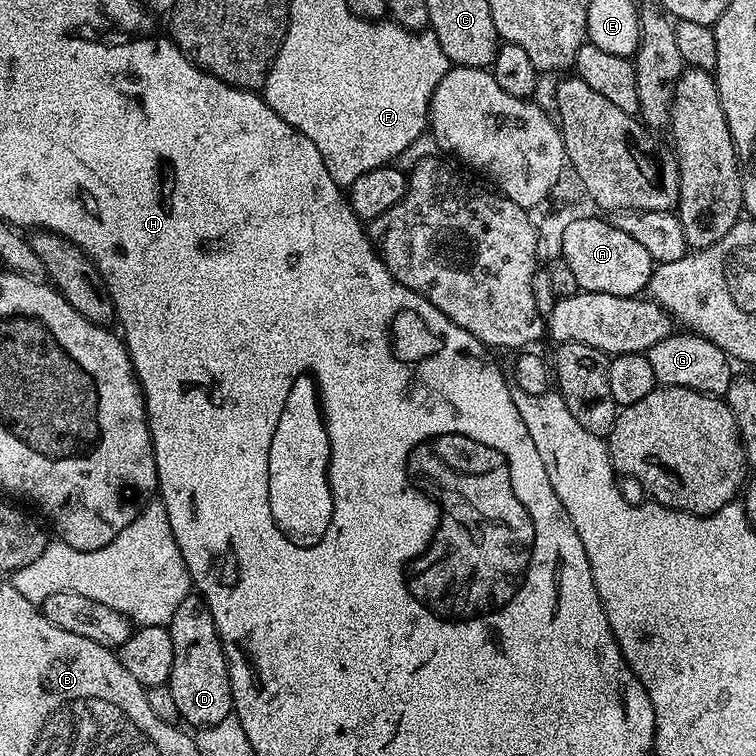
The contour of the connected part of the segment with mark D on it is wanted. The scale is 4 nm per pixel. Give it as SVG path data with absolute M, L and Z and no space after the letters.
M189 594L174 610L174 618L166 625L170 642L174 642L174 666L170 670L167 687L174 694L174 706L178 706L178 717L185 725L193 724L193 729L208 728L214 722L233 715L232 683L228 673L228 663L224 657L224 647L218 638L214 618L199 595Z

